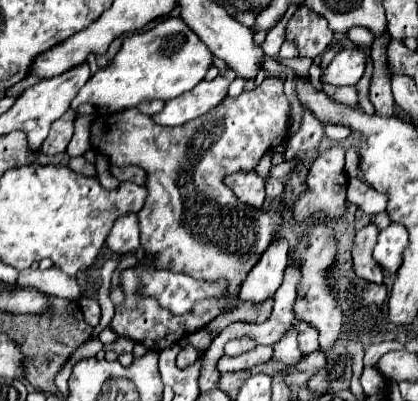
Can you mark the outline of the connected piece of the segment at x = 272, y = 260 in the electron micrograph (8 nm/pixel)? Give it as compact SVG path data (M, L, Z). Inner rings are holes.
M277 239L259 259L259 263L249 271L247 279L239 289L239 301L249 301L261 305L267 299L273 299L275 291L283 281L283 271L287 267L289 243Z

